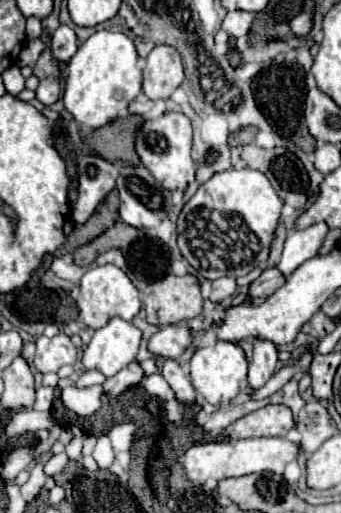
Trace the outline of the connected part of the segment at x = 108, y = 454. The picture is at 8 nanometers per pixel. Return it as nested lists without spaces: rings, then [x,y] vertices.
[[[102,435],[97,438],[96,448],[94,448],[94,460],[98,462],[100,469],[109,469],[115,459],[115,453],[111,447],[108,435]]]

